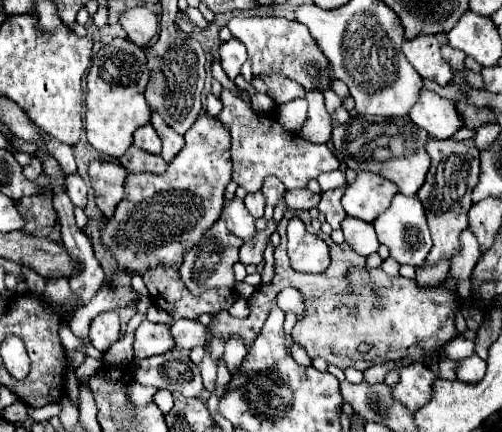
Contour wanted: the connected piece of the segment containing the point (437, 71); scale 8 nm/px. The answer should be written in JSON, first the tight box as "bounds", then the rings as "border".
{"bounds":[403,35,451,87],"border":[[[417,35],[413,39],[405,39],[403,53],[421,77],[433,79],[441,87],[451,81],[451,67],[441,57],[439,39],[435,35]]]}

